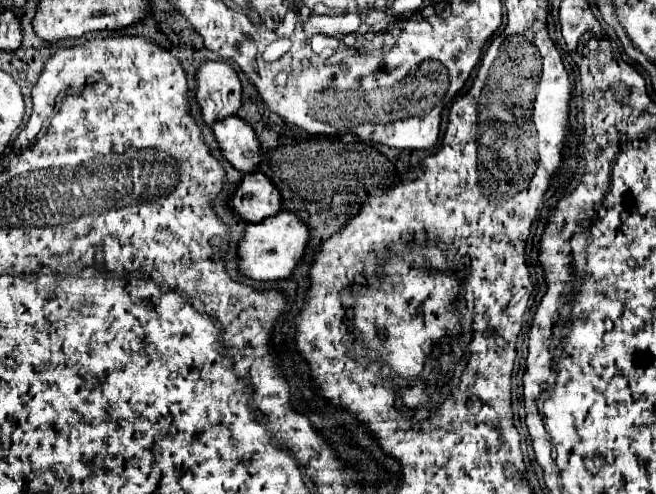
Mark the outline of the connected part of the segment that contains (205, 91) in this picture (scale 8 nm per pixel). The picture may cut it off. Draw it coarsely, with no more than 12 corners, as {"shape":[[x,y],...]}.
{"shape":[[224,61],[196,71],[194,99],[206,125],[242,105],[238,73]]}

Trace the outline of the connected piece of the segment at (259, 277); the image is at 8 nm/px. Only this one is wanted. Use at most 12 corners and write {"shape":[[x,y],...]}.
{"shape":[[292,213],[244,227],[238,271],[292,275],[310,231]]}

